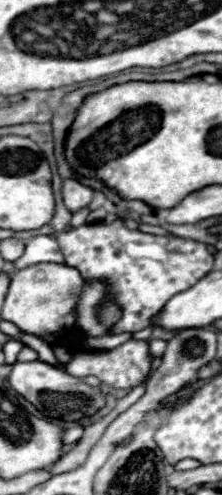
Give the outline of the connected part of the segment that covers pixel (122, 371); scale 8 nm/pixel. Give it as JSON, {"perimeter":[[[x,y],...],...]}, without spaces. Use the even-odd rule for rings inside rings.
{"perimeter":[[[129,339],[127,343],[123,343],[121,347],[117,347],[113,351],[91,351],[91,353],[89,351],[77,351],[69,363],[61,365],[61,369],[67,371],[73,377],[95,375],[99,381],[103,381],[111,387],[113,387],[113,381],[115,381],[117,389],[133,389],[135,385],[139,385],[149,375],[151,357],[149,357],[149,351],[147,351],[147,341]]]}

